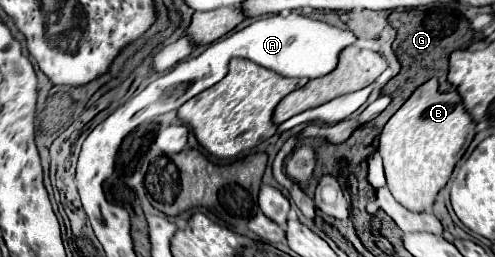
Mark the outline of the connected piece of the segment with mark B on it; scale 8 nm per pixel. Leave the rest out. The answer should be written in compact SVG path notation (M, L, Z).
M437 80L419 86L389 118L379 138L379 154L385 164L387 188L393 198L411 212L431 212L435 196L447 184L473 136L475 122L469 118L455 90L439 92Z

